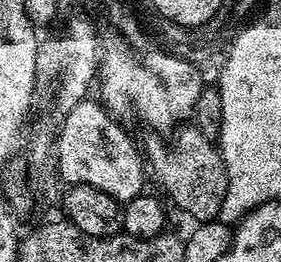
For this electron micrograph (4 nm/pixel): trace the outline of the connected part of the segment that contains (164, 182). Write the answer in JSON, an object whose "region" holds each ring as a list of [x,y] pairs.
{"region":[[[193,124],[182,125],[172,135],[174,138],[170,140],[169,146],[161,139],[164,137],[160,133],[149,132],[146,135],[143,152],[152,173],[153,170],[157,173],[157,180],[165,189],[164,197],[170,203],[173,201],[187,217],[194,218],[194,223],[220,219],[223,200],[229,187],[229,177],[225,161],[221,159],[221,151],[215,142],[203,136]]]}

